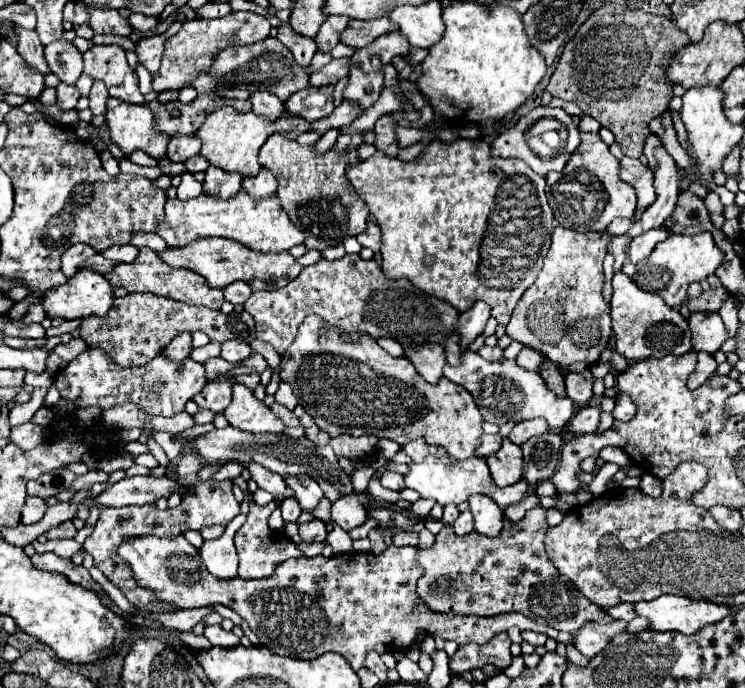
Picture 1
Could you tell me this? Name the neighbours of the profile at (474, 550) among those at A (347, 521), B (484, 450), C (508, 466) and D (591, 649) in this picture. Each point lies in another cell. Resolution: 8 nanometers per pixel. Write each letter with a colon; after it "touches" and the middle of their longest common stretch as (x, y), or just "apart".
A: apart
B: apart
C: apart
D: touches (593, 622)

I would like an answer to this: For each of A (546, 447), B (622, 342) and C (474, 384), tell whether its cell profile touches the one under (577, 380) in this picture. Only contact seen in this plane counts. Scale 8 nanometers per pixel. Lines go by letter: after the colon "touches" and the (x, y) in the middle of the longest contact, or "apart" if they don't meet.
A: apart
B: apart
C: touches (572, 400)

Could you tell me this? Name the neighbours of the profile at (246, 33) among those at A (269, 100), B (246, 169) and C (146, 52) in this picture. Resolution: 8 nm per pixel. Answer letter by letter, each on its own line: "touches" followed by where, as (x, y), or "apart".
A: apart
B: apart
C: touches (163, 47)

